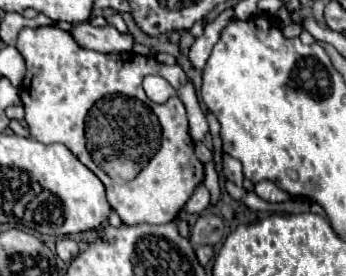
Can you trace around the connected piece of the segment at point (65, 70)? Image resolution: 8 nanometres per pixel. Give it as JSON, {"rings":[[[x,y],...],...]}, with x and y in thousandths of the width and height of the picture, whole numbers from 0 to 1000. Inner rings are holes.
{"rings":[[[150,91],[150,98],[98,98],[98,105],[69,98],[69,112],[58,112],[58,127],[52,127],[46,170],[52,170],[52,185],[69,199],[75,243],[81,243],[75,279],[69,279],[69,293],[64,293],[64,315],[58,315],[58,359],[64,359],[69,395],[75,395],[75,446],[81,446],[81,467],[87,467],[92,496],[110,504],[116,518],[179,518],[179,525],[191,525],[191,533],[197,533],[197,540],[202,540],[202,547],[301,663],[301,678],[312,685],[312,721],[347,721],[347,736],[324,736],[324,743],[353,743],[353,764],[341,764],[341,779],[347,779],[347,793],[353,793],[364,815],[405,815],[405,808],[468,815],[468,808],[503,801],[503,786],[520,772],[520,757],[526,757],[526,750],[538,743],[538,728],[549,721],[555,692],[584,663],[584,649],[590,649],[590,598],[584,598],[584,591],[566,576],[566,562],[561,562],[561,518],[555,518],[555,496],[549,496],[549,482],[543,482],[543,431],[538,431],[538,395],[532,395],[526,366],[520,366],[514,351],[491,351],[474,380],[439,373],[439,366],[422,351],[416,322],[410,322],[410,286],[416,286],[422,272],[462,272],[462,279],[474,279],[503,322],[520,322],[520,315],[538,301],[538,264],[526,257],[526,243],[514,243],[514,236],[486,243],[486,236],[457,228],[445,207],[416,207],[416,199],[382,192],[382,185],[376,185],[376,192],[341,192],[341,199],[335,199],[335,192],[306,199],[306,192],[260,185],[260,178],[231,170],[197,112],[179,112],[179,105],[162,98],[162,91]],[[272,562],[399,562],[399,576],[405,576],[416,598],[410,598],[405,627],[399,627],[382,656],[370,656],[370,663],[358,663],[358,670],[335,670],[335,663],[277,598]]]}

